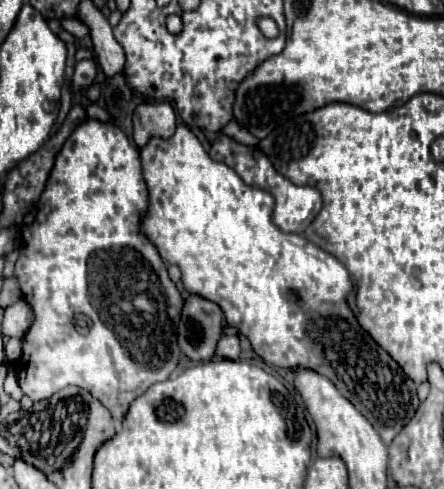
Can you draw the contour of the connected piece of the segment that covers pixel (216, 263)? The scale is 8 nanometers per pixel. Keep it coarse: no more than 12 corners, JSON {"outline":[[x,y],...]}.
{"outline":[[183,124],[141,148],[139,230],[267,364],[391,444],[417,386],[345,266]]}

